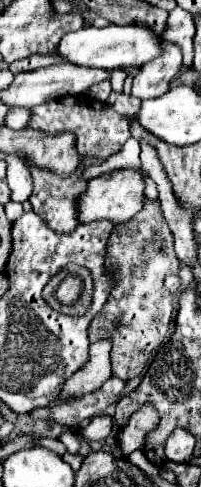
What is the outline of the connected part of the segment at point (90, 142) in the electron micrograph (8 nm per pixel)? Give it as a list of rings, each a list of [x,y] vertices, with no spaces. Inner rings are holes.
[[[65,96],[65,98],[57,98],[51,102],[45,102],[41,106],[33,108],[33,116],[29,122],[31,128],[37,130],[45,130],[45,132],[61,132],[61,130],[69,130],[77,134],[77,152],[81,158],[91,160],[97,158],[99,162],[107,160],[111,154],[119,152],[121,146],[125,144],[125,140],[131,136],[129,134],[129,124],[125,118],[121,118],[111,106],[103,104],[103,102],[95,102],[91,96]]]

